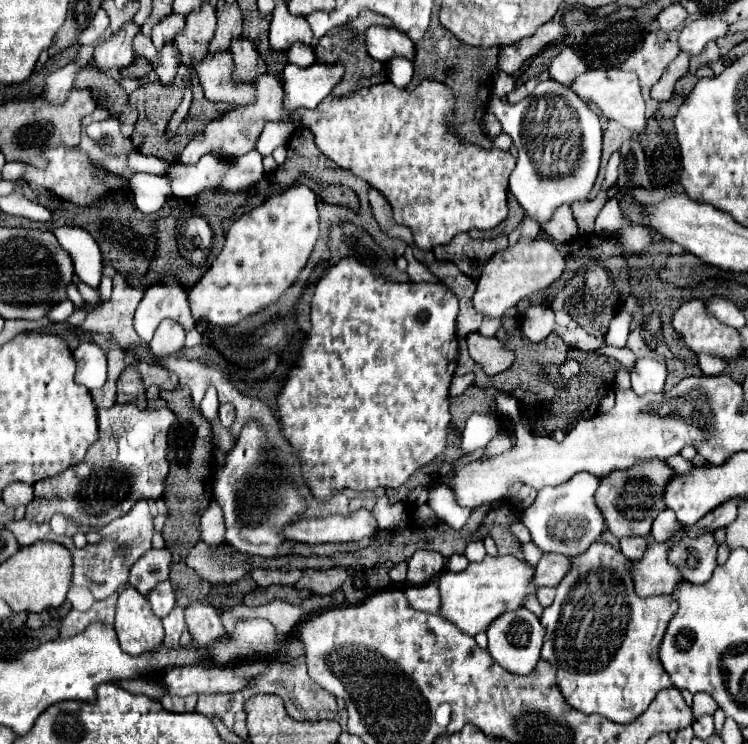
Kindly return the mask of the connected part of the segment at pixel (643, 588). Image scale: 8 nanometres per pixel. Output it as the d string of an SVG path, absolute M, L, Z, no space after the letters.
M646 536L648 546L640 560L632 560L630 574L636 594L648 598L654 594L672 594L682 582L682 572L668 560L670 542L658 542L654 536Z

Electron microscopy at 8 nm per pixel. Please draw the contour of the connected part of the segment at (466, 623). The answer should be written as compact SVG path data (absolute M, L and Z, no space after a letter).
M486 556L482 562L472 562L464 572L444 572L438 580L444 600L440 614L468 636L476 636L478 632L484 632L500 614L522 608L526 598L536 594L532 578L534 566L518 560L516 556Z

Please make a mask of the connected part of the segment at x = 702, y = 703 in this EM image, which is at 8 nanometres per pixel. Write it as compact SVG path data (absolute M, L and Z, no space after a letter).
M694 694L694 716L704 716L704 714L714 714L718 704L712 700L708 694Z

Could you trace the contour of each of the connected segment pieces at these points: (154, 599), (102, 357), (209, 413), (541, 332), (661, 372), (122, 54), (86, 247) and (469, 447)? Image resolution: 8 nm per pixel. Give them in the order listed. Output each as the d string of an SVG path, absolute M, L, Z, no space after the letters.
M168 580L156 584L156 588L152 592L148 592L148 602L150 602L150 608L152 612L158 616L158 618L164 618L170 614L170 610L174 608L174 590L170 586Z
M80 342L74 350L76 360L76 384L88 390L102 388L106 382L106 354L94 342Z
M212 392L210 396L206 394L206 398L200 402L200 412L204 414L204 418L206 420L214 420L216 416L218 416L218 396L216 396L216 392Z
M528 306L520 322L520 330L530 342L544 342L554 332L554 326L554 312L546 306Z
M638 358L636 360L636 366L632 368L634 394L642 396L646 392L662 392L664 382L666 382L664 364L656 362L654 358Z
M128 22L118 32L114 32L110 38L98 42L94 50L94 60L98 62L98 66L102 70L110 70L110 68L124 68L132 64L134 60L132 40L138 32L140 32L138 24Z
M76 226L55 228L52 233L56 236L62 248L66 252L70 252L76 276L82 282L86 282L88 286L98 288L104 266L102 266L102 260L100 260L98 244L92 240L92 236Z
M472 414L462 432L462 450L472 454L484 448L500 432L500 422L490 420L490 414Z

